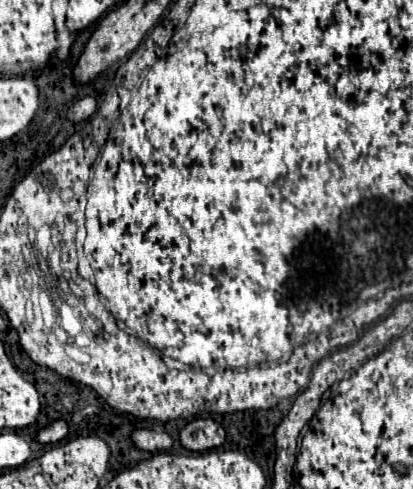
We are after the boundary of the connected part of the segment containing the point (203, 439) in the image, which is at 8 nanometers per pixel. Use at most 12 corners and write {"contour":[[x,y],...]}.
{"contour":[[211,418],[181,430],[181,444],[193,452],[219,448],[225,430]]}

